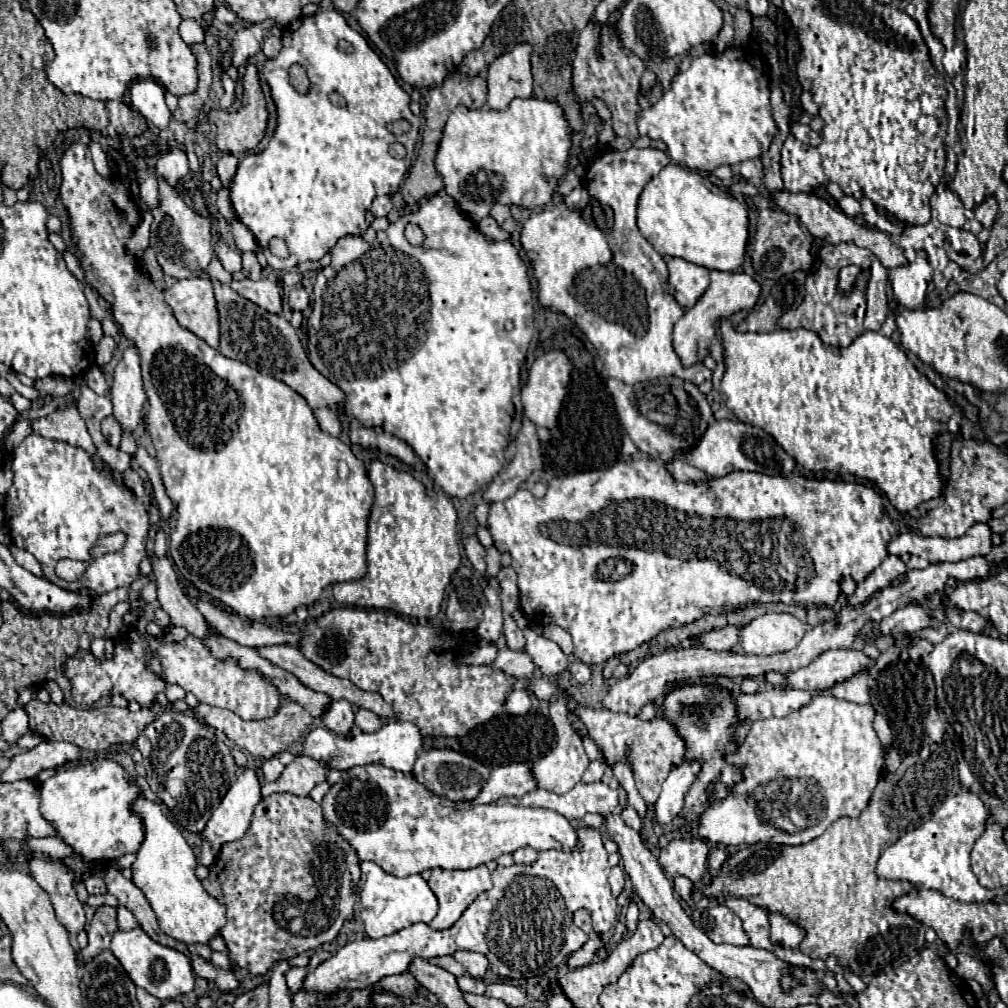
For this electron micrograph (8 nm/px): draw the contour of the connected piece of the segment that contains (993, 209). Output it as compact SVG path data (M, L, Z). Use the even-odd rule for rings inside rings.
M986 199L986 201L984 201L982 205L978 205L976 211L974 211L974 219L976 219L978 223L982 223L982 227L986 227L986 229L992 227L996 215L998 215L998 203L996 203L994 199Z

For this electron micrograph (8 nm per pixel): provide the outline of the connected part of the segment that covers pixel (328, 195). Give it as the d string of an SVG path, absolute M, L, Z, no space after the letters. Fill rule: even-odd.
M318 11L310 17L300 17L298 21L284 27L282 33L284 47L278 57L266 59L264 63L264 79L272 89L272 99L278 109L278 127L268 147L262 153L246 155L236 171L236 177L230 185L230 199L236 209L238 219L254 233L258 245L262 247L268 265L274 269L290 271L302 261L318 261L322 259L340 237L344 235L362 235L366 231L366 211L370 209L374 197L392 195L400 189L406 179L408 165L412 163L414 145L418 141L420 117L410 111L410 95L398 85L396 77L384 65L380 55L368 45L368 41L354 31L346 19L336 11ZM346 39L354 45L352 53L340 53L338 41ZM298 63L306 69L310 77L310 93L300 95L288 81L288 69ZM338 91L346 107L334 107L328 101L328 95ZM398 119L408 119L412 123L412 131L400 137L392 135L386 125ZM400 141L406 145L408 155L404 159L394 159L388 153L392 143ZM272 237L282 239L288 245L290 257L278 259L268 251L268 243Z

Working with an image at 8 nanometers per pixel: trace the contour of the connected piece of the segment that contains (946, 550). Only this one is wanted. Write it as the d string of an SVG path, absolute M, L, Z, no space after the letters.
M976 523L968 529L968 535L960 539L940 539L940 537L924 537L915 532L907 532L893 538L887 546L890 555L898 556L906 551L910 555L918 555L928 563L946 563L946 561L962 561L976 555L988 555L992 549L992 531L986 523Z

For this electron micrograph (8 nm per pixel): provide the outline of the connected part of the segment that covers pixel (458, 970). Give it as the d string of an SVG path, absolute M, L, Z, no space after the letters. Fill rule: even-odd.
M434 957L430 963L432 963L432 965L438 965L438 967L442 967L442 969L446 969L446 971L450 971L450 973L456 975L456 977L462 977L462 975L466 973L466 969L464 969L454 957Z

